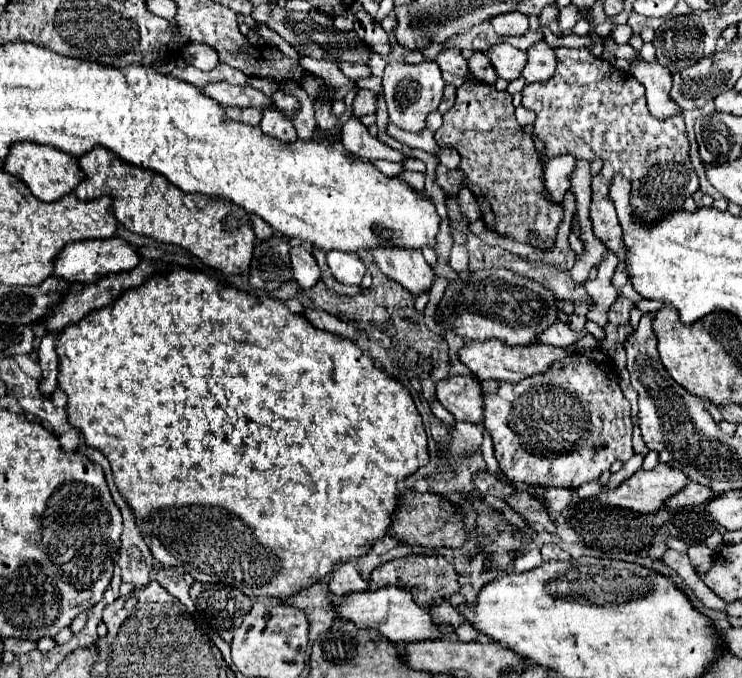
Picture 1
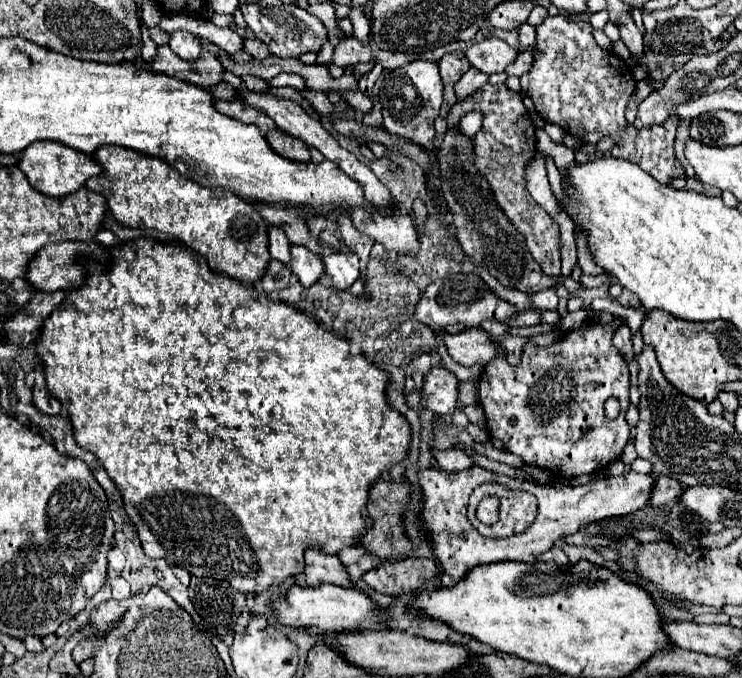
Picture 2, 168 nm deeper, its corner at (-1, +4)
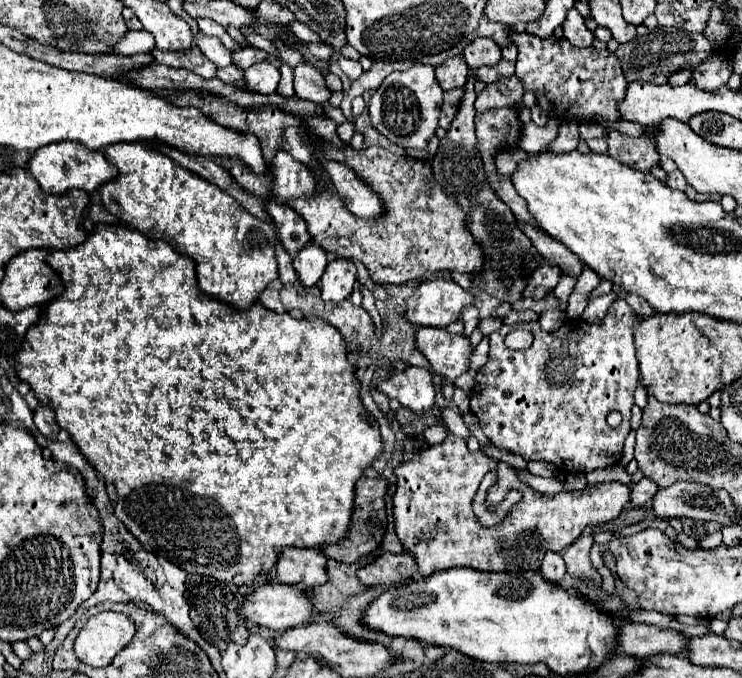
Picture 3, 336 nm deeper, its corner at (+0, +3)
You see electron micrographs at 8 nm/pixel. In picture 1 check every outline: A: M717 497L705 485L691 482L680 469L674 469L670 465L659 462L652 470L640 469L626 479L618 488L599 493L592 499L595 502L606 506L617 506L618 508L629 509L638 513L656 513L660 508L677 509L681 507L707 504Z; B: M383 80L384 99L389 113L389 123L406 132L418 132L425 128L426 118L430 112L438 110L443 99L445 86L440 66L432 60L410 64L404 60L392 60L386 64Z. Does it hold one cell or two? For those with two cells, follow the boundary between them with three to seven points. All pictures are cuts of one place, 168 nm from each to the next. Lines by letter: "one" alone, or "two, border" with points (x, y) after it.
A: two, border (690, 482), (673, 494), (664, 504), (665, 506)
B: one

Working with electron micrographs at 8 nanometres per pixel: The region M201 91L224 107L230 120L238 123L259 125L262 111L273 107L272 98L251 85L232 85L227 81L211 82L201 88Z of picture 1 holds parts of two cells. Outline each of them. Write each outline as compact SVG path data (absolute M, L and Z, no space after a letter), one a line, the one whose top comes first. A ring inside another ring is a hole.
M227 81L211 82L201 88L202 94L212 98L222 107L237 106L239 108L257 108L266 110L273 107L272 98L257 91L251 85L232 85Z
M227 106L225 108L226 115L232 121L238 121L238 123L245 123L248 125L259 125L262 118L263 109L257 108L239 108L237 106Z

